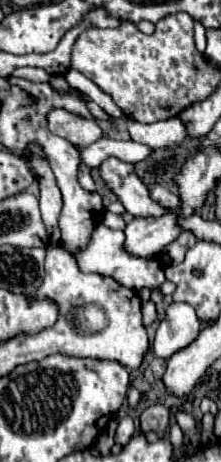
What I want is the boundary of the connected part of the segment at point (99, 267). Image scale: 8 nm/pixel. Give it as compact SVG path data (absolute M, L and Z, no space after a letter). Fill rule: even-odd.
M99 223L93 233L91 233L91 239L87 243L87 247L79 249L73 253L79 269L83 273L101 273L101 275L109 275L113 277L117 283L133 289L133 291L139 291L143 287L147 289L157 289L165 283L165 261L161 257L137 257L133 253L129 253L125 249L125 233L123 231L115 231L115 229L109 229L107 225Z

